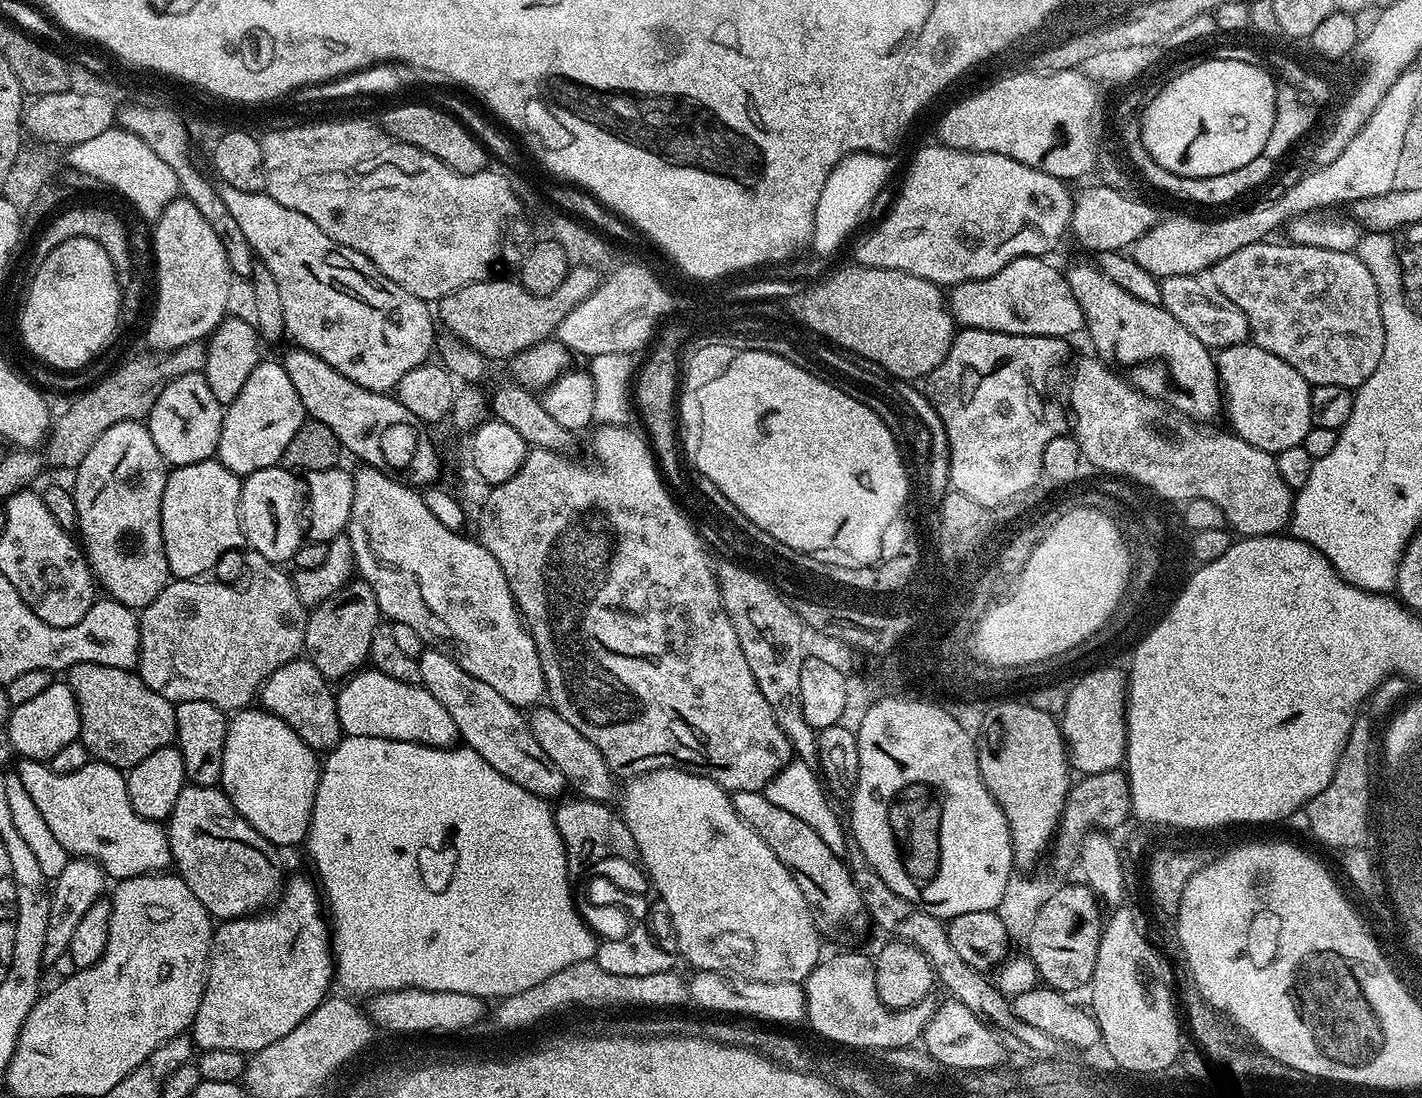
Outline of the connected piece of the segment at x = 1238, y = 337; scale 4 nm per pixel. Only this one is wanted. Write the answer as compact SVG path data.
M1197 275L1170 276L1161 279L1161 305L1172 317L1181 322L1194 338L1210 350L1219 350L1245 343L1251 335L1246 316L1234 302L1217 290L1215 285L1208 282L1204 284L1202 280Z

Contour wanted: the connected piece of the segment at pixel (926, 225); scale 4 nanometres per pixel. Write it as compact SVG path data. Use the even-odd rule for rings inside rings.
M934 144L934 146L924 146L915 154L912 160L912 164L904 178L902 188L892 208L889 210L884 220L876 228L872 229L868 234L864 235L859 240L854 250L853 261L856 264L866 266L867 268L900 269L903 272L914 274L915 277L922 277L922 278L926 278L928 281L933 281L935 282L935 284L938 284L944 288L952 288L952 287L955 287L957 284L965 284L967 281L985 280L986 278L990 277L991 274L996 274L998 270L1004 269L1006 265L1008 265L1012 261L1016 261L1020 257L1039 256L1042 258L1042 257L1045 257L1046 255L1049 255L1048 252L1052 251L1057 246L1062 236L1064 234L1067 235L1067 232L1069 231L1069 228L1070 228L1069 225L1070 225L1071 216L1073 214L1075 197L1074 197L1073 191L1070 192L1069 188L1071 187L1067 184L1067 181L1060 180L1058 178L1054 178L1053 175L1046 174L1044 171L1040 171L1037 168L1028 167L1024 163L1018 162L1016 159L1006 158L1005 155L990 154L989 152L958 151L956 148L948 148L941 144Z

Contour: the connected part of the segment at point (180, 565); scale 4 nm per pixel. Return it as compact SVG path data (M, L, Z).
M219 459L194 462L190 466L173 467L168 474L166 490L162 490L162 542L166 550L169 573L177 580L195 580L208 572L227 552L244 544L244 531L240 525L241 477L220 463Z

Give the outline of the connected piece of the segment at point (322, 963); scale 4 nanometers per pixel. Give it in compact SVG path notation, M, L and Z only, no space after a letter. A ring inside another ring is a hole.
M296 876L285 883L274 909L247 918L223 921L212 934L212 954L208 958L208 980L190 1035L197 1049L234 1050L251 1054L290 1034L329 995L334 984L334 957L330 924L322 907L315 879Z

